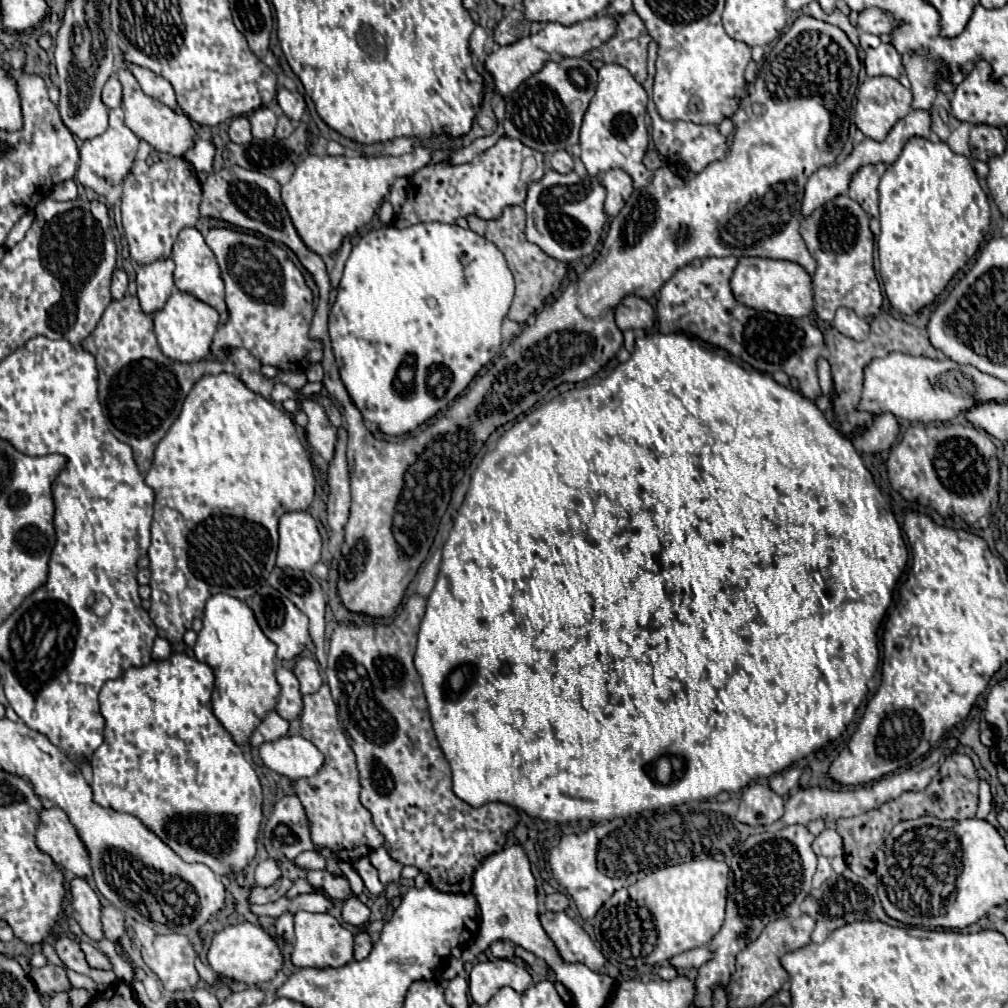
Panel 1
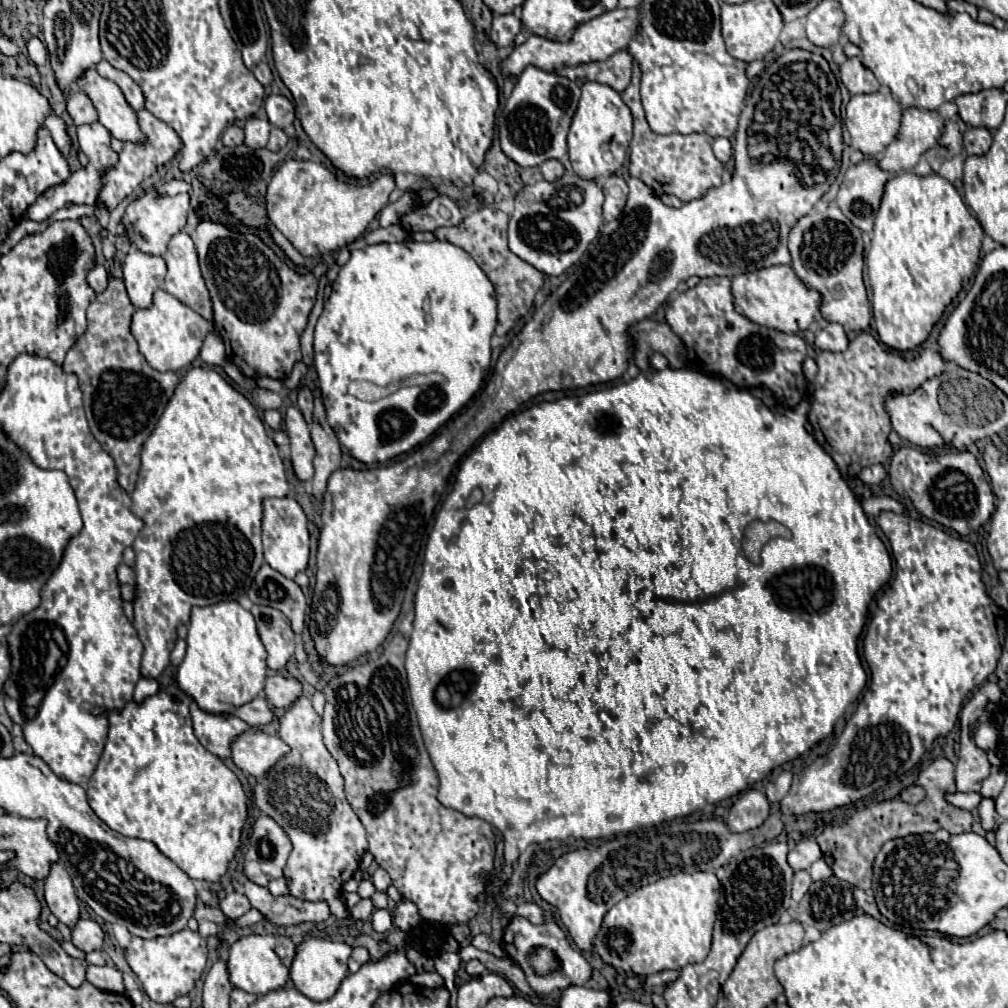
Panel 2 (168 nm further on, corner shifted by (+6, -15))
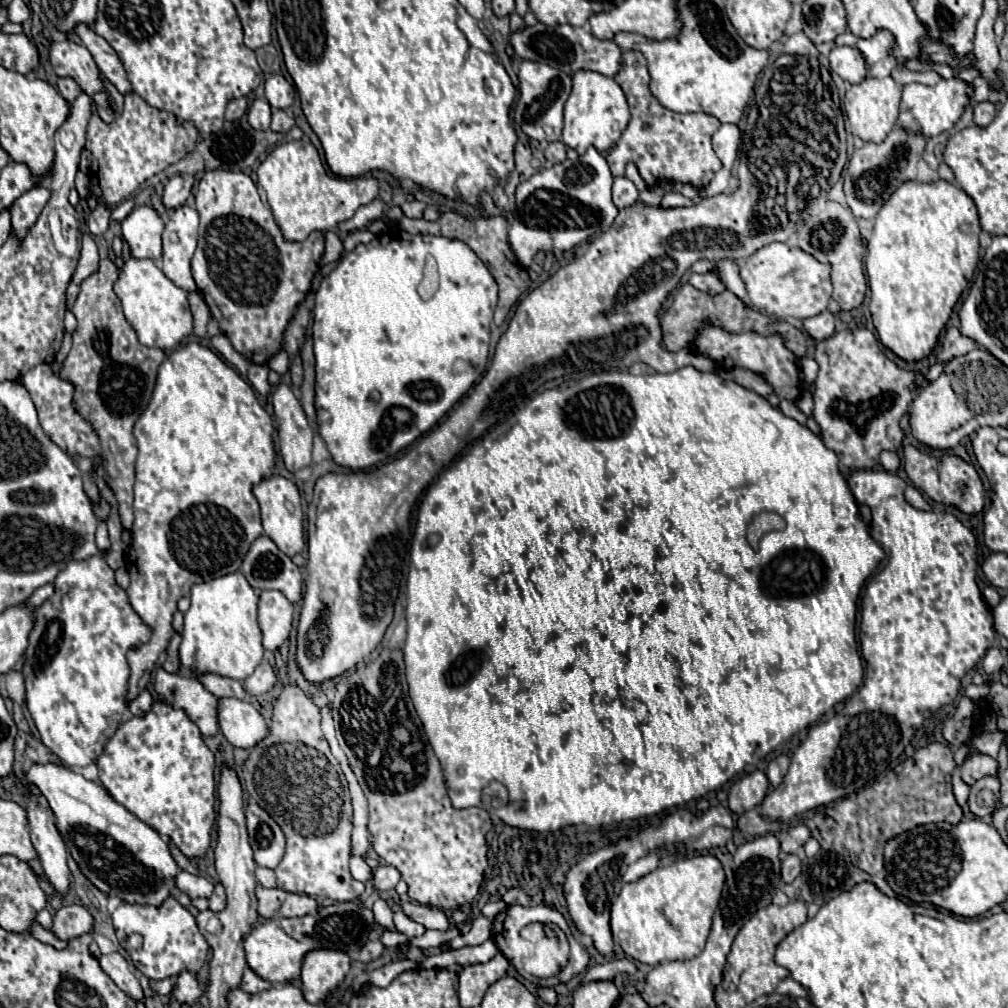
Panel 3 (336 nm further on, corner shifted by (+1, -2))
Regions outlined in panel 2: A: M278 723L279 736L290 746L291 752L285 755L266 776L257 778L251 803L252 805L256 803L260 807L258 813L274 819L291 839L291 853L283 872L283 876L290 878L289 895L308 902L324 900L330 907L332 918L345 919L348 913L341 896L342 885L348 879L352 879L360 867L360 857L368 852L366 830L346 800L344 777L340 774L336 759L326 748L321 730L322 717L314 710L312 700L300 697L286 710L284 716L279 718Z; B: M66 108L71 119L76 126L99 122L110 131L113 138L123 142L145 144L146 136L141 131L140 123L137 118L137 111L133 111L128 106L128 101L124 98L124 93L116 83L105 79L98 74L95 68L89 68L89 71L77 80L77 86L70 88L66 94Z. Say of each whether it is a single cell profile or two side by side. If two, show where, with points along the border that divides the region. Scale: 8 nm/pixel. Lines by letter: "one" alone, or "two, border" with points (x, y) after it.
A: one
B: two, border (76, 87), (79, 87), (91, 100), (96, 111), (97, 121)

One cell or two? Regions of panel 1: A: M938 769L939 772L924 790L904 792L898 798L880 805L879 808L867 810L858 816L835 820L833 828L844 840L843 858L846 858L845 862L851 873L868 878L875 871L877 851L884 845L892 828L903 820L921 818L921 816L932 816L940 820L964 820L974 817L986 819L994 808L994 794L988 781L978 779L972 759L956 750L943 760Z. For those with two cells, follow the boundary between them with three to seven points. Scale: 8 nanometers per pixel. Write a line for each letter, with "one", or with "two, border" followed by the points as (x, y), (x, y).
A: two, border (980, 779), (978, 782), (976, 816)

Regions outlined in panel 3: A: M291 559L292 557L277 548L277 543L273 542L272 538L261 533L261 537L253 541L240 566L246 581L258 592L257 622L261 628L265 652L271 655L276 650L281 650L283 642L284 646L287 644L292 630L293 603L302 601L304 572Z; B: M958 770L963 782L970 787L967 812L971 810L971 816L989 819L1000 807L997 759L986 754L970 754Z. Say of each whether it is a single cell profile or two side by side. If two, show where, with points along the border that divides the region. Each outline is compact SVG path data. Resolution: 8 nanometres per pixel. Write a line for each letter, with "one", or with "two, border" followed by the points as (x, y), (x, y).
A: two, border (258, 592), (263, 589), (278, 589), (292, 603)
B: two, border (997, 777), (995, 775), (981, 777), (969, 786)

